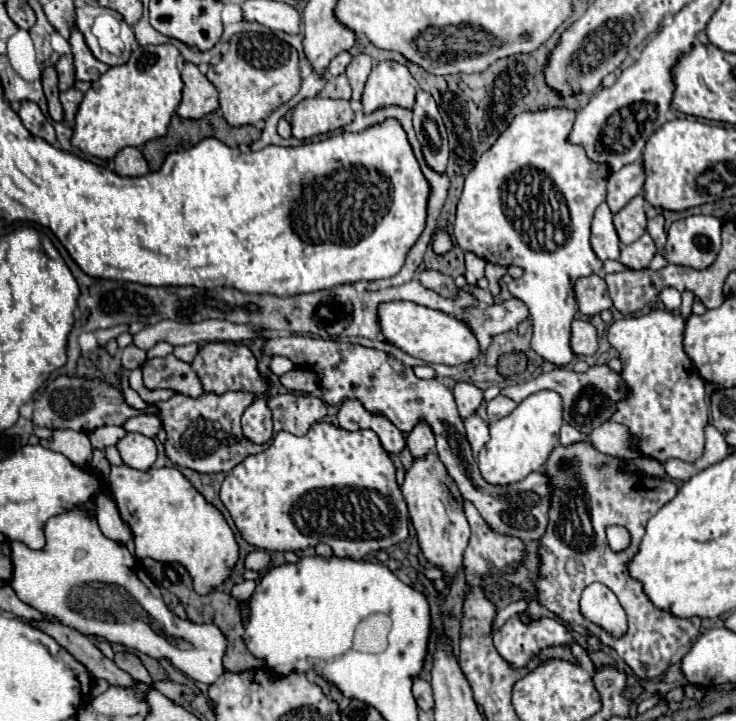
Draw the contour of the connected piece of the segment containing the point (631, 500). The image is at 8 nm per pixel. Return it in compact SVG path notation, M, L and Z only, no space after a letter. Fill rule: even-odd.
M576 442L570 446L558 444L552 450L552 456L546 460L544 474L548 476L548 484L552 488L552 500L548 510L548 528L538 546L540 570L538 578L534 580L538 602L566 622L576 634L594 636L602 644L614 648L640 678L658 678L668 668L670 658L698 636L702 620L696 616L684 620L656 608L648 600L644 584L632 580L628 572L628 560L632 560L632 556L636 556L640 550L640 540L644 536L648 518L676 496L676 484L670 478L654 478L640 472L630 472L626 470L624 460L596 452L596 448L592 448L588 442ZM612 524L624 526L632 534L632 544L628 550L610 550L604 530ZM592 582L606 584L626 610L628 632L618 640L580 614L580 594Z

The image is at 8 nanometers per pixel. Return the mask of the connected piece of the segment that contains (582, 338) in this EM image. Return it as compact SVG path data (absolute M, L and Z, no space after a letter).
M574 320L570 334L570 348L576 356L590 356L598 348L596 328L588 320Z

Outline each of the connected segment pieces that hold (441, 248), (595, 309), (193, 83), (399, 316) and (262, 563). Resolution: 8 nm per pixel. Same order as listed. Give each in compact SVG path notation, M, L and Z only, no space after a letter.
M436 230L432 248L434 248L436 254L444 254L444 252L448 252L452 248L452 240L450 240L450 236L448 236L446 230Z
M598 274L578 278L574 290L576 290L578 308L586 316L594 316L594 314L600 314L602 310L612 308L612 300L608 296L606 282Z
M186 62L182 68L182 82L184 82L184 92L182 92L182 102L176 110L180 118L192 118L198 120L214 110L220 108L218 104L218 90L214 84L198 70L196 64Z
M384 302L378 308L378 324L382 336L404 350L406 354L420 358L424 362L438 362L438 364L448 364L448 366L458 366L464 362L470 362L478 356L478 342L472 336L470 328L456 320L450 318L448 314L440 310L432 310L420 304L412 302Z
M262 550L250 552L246 556L246 560L244 560L244 568L254 570L254 572L264 572L268 566L270 566L270 556L266 552L262 552Z

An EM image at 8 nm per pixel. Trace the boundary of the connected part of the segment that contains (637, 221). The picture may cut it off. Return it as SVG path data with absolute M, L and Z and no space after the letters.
M634 196L620 212L614 214L614 226L622 244L632 244L646 232L646 200L644 196Z

